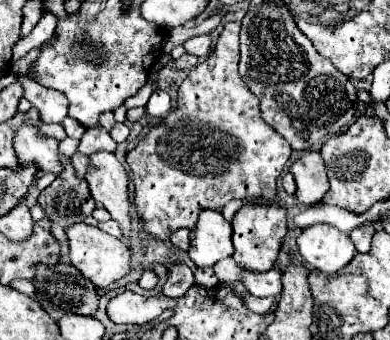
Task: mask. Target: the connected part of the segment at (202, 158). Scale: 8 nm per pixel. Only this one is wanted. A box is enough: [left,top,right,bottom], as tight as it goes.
[127,21,291,241]

